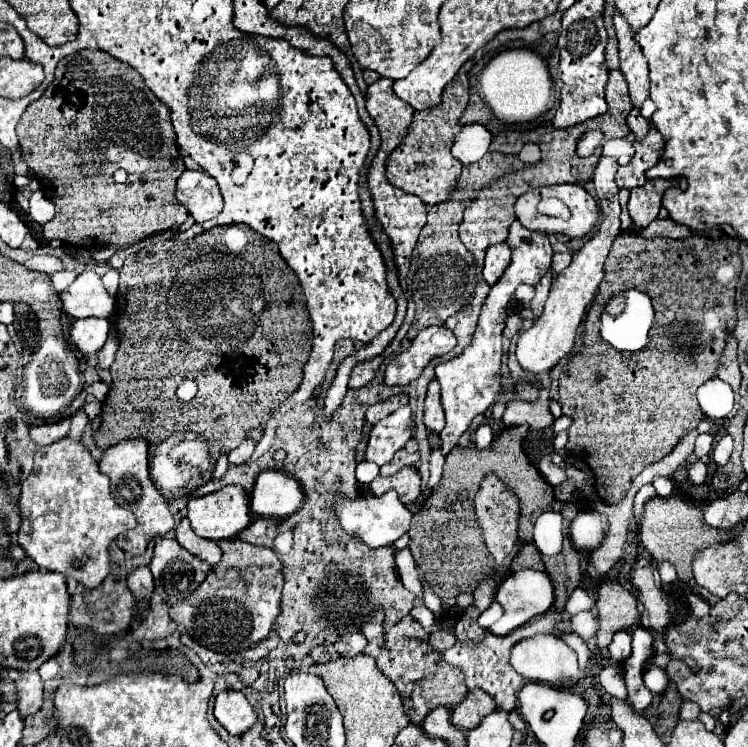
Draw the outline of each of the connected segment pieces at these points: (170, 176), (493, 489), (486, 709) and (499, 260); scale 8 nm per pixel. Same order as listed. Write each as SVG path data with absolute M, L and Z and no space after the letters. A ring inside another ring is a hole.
M80 50L62 58L52 84L22 114L16 134L20 138L22 160L40 182L44 196L56 206L56 216L42 226L48 240L60 240L88 250L98 250L106 244L126 248L152 234L176 230L188 218L188 210L174 194L176 180L186 166L178 152L170 112L148 90L134 68L108 52ZM118 168L128 172L124 184L116 184L112 178Z
M488 474L488 476L482 480L480 490L476 492L474 506L476 506L478 526L482 528L482 534L484 534L484 544L486 544L486 548L490 550L490 554L494 556L496 564L502 564L504 558L514 550L516 540L518 540L518 534L516 534L518 514L520 514L518 500L514 498L514 494L512 494L510 490L506 490L506 486L504 486L494 474Z
M470 690L466 698L452 708L452 722L458 728L474 728L482 716L488 716L496 710L496 702L484 690Z
M506 242L502 244L494 244L486 250L486 260L484 260L484 280L492 286L508 268L510 264L510 248L506 246Z

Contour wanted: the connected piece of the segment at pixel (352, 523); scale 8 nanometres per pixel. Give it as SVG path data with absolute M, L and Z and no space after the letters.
M388 490L382 496L372 498L348 498L342 492L334 492L334 512L340 520L340 526L360 542L364 542L370 548L380 546L392 546L394 540L398 540L402 534L408 532L412 514L410 510L398 500L398 494L394 490Z

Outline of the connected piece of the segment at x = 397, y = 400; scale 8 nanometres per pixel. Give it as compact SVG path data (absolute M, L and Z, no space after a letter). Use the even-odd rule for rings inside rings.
M396 394L396 396L392 396L392 398L384 400L384 402L372 404L372 406L368 406L368 410L366 410L366 420L368 420L370 424L376 424L378 420L386 418L388 414L392 414L394 410L398 410L398 408L404 406L404 404L408 404L408 394Z

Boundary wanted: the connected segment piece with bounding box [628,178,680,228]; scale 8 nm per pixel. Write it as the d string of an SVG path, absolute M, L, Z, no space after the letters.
M680 178L674 180L648 180L644 186L638 186L634 190L630 190L630 200L628 200L628 210L630 210L630 218L634 222L634 226L638 228L646 228L660 210L662 204L662 196L670 186L676 186Z

